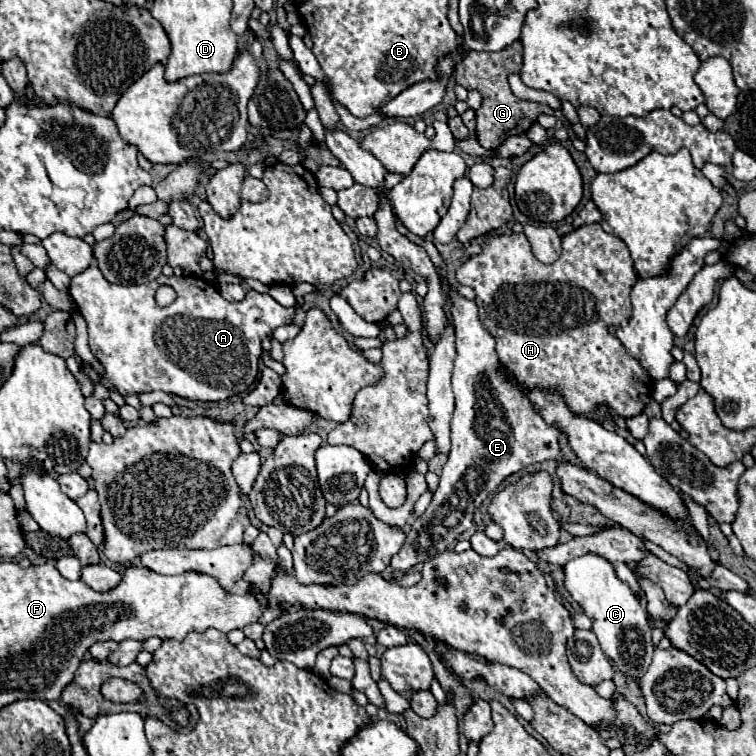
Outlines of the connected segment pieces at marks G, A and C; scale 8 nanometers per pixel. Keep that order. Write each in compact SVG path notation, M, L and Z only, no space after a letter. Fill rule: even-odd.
M514 41L512 45L494 51L494 53L468 53L462 63L458 63L454 71L456 83L460 83L466 89L476 89L482 93L482 105L476 111L476 137L482 147L500 147L510 135L524 135L538 119L540 113L554 115L554 111L548 105L522 101L518 99L508 85L508 75L518 73L522 65L522 45L520 41Z
M88 267L86 271L72 277L68 293L74 297L80 315L86 319L90 349L106 369L108 381L104 381L104 385L108 389L118 389L122 395L160 389L192 401L222 401L242 393L254 383L258 375L258 359L262 355L260 341L270 337L276 327L292 323L294 317L294 309L282 307L270 295L262 295L254 289L248 291L244 301L230 303L216 291L214 285L198 275L160 275L152 283L124 287L108 283L98 267ZM160 285L176 287L178 297L168 307L158 307L154 301L154 293Z
M588 553L568 561L564 565L564 579L564 587L570 591L574 601L582 605L584 613L592 619L592 631L596 633L602 651L612 659L614 667L628 677L628 681L638 683L650 667L654 653L646 609L638 603L630 587L614 575L612 565L598 555Z

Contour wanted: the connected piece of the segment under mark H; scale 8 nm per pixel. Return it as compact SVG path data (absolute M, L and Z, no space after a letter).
M600 223L578 227L562 237L562 255L556 263L540 263L530 249L524 233L494 235L482 245L480 255L472 255L456 269L456 279L476 291L476 305L482 327L494 337L500 361L510 367L528 387L546 387L566 397L574 413L590 415L598 403L610 405L612 413L634 417L644 411L652 397L654 381L622 351L622 343L608 333L610 325L624 325L630 317L630 291L638 281L628 247L608 235Z

